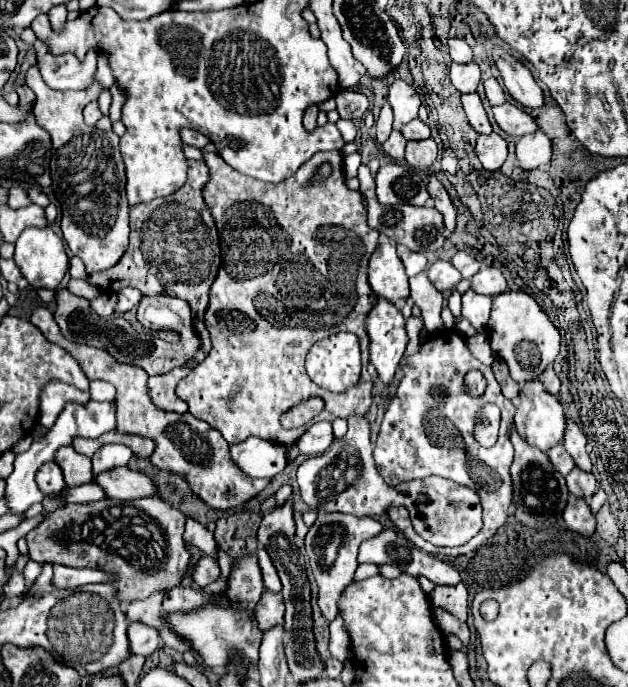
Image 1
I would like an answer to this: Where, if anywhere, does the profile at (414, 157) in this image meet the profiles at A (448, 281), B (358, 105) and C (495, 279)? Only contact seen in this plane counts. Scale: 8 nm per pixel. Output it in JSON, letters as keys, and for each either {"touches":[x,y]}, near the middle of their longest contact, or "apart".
{"A":"apart","B":"apart","C":"apart"}

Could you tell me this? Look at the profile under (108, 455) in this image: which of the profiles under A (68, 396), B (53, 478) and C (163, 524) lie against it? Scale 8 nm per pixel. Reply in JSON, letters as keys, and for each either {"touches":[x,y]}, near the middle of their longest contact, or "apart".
{"A":"apart","B":"apart","C":"apart"}

